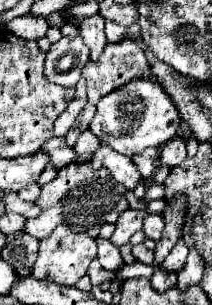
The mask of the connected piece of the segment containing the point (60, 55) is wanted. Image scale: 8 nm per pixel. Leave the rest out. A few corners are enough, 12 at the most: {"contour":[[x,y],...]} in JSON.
{"contour":[[62,37],[46,51],[44,77],[74,87],[90,49]]}

